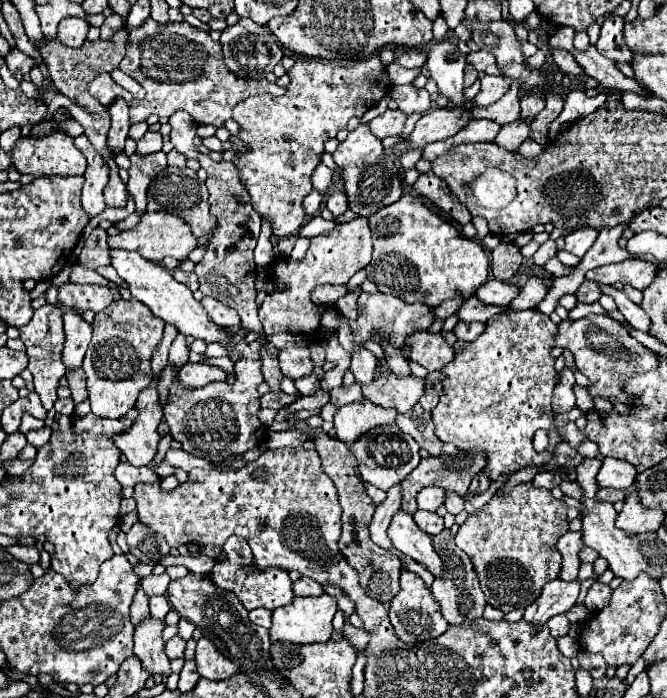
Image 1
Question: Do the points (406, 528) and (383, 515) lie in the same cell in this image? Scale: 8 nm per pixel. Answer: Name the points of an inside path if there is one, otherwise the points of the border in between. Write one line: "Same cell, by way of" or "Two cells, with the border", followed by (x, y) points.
Two cells, with the border (395, 547), (390, 538), (388, 538), (387, 531), (388, 526), (392, 521), (392, 516), (394, 516), (394, 514), (396, 514), (396, 512), (401, 509)

